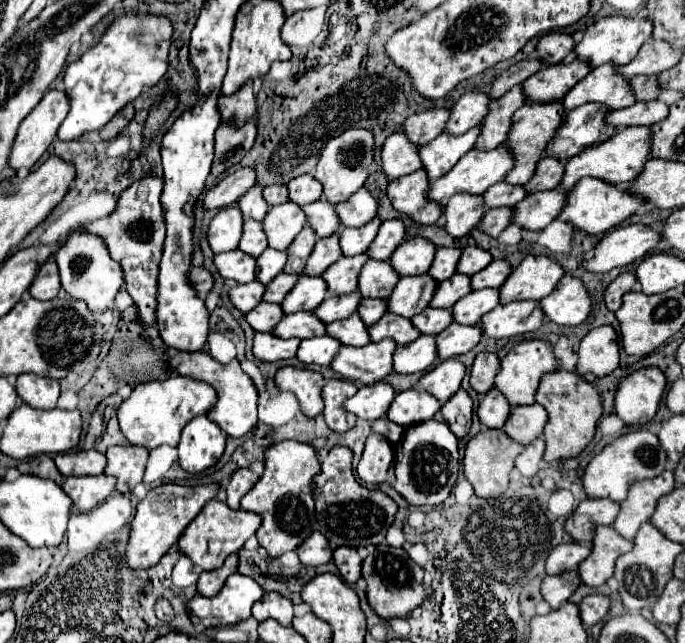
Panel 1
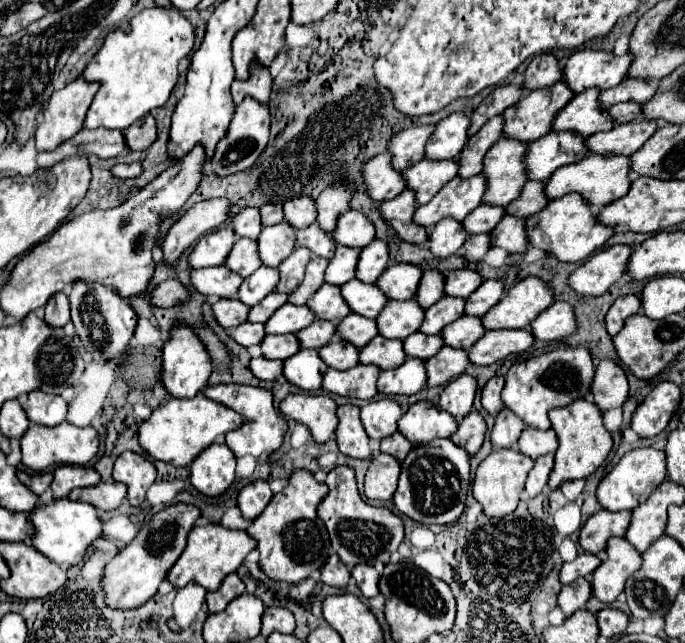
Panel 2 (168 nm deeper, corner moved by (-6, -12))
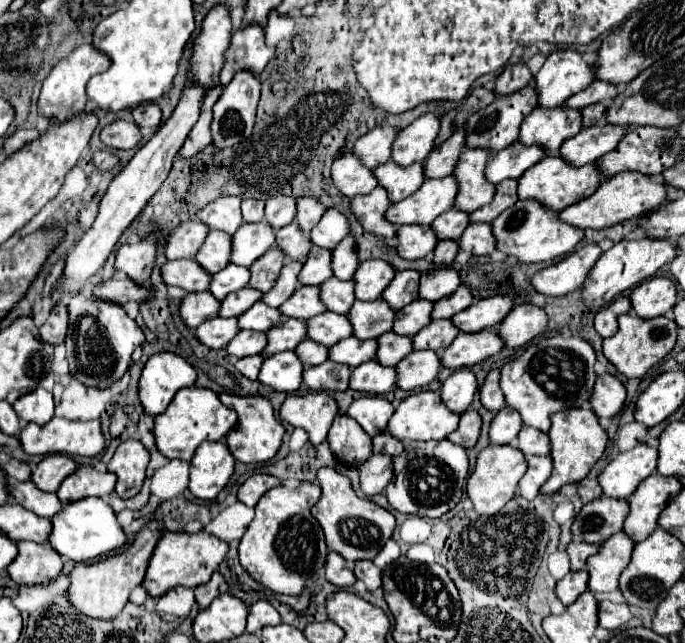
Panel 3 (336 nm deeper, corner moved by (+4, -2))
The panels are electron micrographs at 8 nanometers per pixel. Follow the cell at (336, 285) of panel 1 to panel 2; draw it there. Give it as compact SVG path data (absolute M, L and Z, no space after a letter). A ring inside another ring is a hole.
M324 284L312 296L312 300L308 300L306 306L314 312L316 318L328 320L328 322L334 322L334 324L350 314L348 304L344 304L344 298L340 296L340 288L332 286L332 284Z

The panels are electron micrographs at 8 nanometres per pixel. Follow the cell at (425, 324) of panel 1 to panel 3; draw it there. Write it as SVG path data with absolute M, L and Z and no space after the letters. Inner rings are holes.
M386 332L378 336L378 354L376 360L386 366L396 366L414 350L410 336L400 336L396 332Z

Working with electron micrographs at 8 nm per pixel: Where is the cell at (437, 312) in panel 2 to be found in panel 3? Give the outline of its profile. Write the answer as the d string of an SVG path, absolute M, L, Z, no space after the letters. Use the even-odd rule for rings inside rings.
M414 300L412 304L396 312L392 330L402 336L414 336L418 330L422 330L432 322L432 310L434 310L434 302Z

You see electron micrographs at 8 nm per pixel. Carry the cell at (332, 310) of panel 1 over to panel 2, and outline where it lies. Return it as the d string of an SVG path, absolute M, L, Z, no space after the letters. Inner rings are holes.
M314 320L308 328L296 334L296 338L300 340L300 350L306 350L306 348L318 350L324 344L328 344L332 336L334 336L334 324L326 320Z

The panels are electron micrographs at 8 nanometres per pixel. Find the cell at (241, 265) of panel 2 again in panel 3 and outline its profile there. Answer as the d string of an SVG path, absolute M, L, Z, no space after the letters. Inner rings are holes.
M210 230L202 250L198 250L196 258L198 264L212 274L220 272L224 266L230 264L230 248L232 246L232 236L224 234L222 230Z

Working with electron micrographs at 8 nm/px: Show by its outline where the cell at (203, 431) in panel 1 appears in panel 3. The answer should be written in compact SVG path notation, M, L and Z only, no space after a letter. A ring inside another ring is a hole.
M202 442L190 462L188 490L200 500L214 500L234 472L234 458L224 442Z

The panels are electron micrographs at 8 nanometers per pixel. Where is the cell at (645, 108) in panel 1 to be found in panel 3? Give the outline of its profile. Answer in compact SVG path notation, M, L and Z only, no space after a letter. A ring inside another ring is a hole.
M598 124L590 128L582 128L574 138L568 138L560 146L560 156L574 166L584 166L588 162L596 162L610 150L618 146L624 138L626 126L612 126L612 124Z

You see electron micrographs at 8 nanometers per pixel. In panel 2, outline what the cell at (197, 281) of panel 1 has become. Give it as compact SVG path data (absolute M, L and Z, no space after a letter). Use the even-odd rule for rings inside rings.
M174 278L160 282L150 292L150 304L156 308L172 308L174 304L182 304L188 298L188 290Z

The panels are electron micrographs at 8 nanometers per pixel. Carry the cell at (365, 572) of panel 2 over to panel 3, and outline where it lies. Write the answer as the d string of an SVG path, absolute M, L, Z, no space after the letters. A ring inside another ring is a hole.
M358 560L356 564L354 564L354 574L356 574L356 578L360 580L360 582L364 582L364 586L372 592L372 590L376 590L376 588L380 588L380 584L382 584L382 580L380 580L380 570L374 566L374 562L370 562L370 560Z

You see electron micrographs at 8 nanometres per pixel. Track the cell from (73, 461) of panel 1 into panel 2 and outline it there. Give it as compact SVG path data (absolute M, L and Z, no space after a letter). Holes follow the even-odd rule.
M62 464L60 468L54 470L54 480L52 480L52 492L54 498L66 498L74 488L84 488L84 486L94 486L100 482L100 474L94 468L86 466L68 466Z

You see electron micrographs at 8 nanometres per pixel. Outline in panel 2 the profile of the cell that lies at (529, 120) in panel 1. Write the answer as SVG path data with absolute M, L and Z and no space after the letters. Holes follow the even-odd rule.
M500 138L484 156L482 174L486 178L486 192L482 204L508 206L522 192L526 182L522 158L526 154L526 144L512 138Z

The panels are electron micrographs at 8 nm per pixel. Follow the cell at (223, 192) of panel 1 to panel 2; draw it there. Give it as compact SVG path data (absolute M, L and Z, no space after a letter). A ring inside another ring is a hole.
M214 198L214 200L194 204L166 232L160 246L162 262L174 264L192 242L196 242L202 234L224 224L228 220L228 208L230 202L226 198Z

